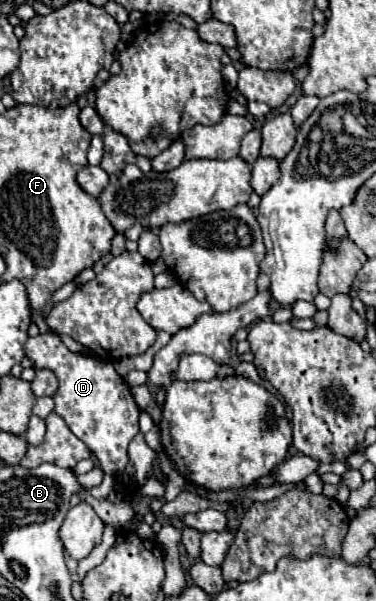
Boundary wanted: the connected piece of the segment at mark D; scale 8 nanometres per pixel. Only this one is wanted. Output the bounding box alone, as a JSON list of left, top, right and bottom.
[25,333,141,473]

